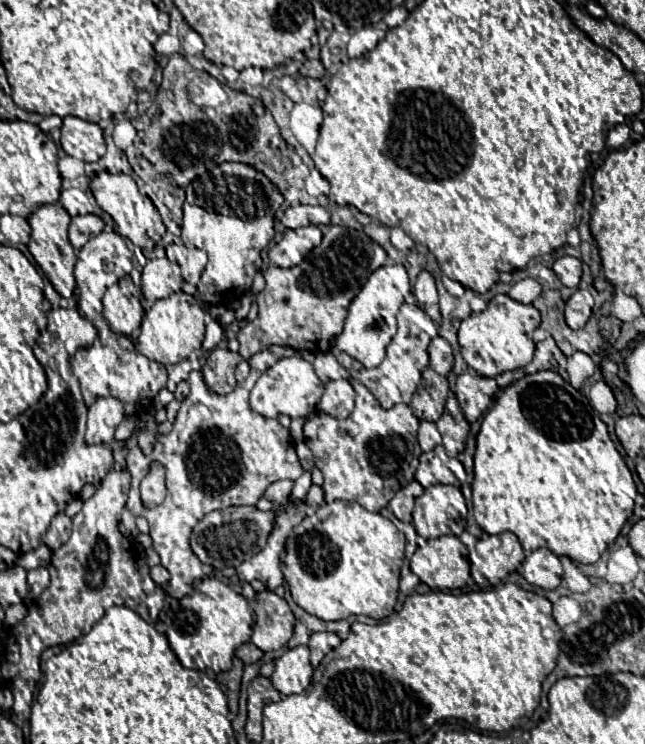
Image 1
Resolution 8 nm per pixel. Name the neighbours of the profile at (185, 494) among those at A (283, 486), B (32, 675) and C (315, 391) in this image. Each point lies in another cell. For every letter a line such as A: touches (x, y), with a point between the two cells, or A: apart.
A: touches (276, 481)
B: touches (129, 486)
C: touches (261, 374)

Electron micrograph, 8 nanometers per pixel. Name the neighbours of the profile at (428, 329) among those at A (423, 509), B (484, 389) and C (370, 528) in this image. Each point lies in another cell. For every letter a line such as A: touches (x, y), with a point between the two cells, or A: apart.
A: apart
B: apart
C: apart

